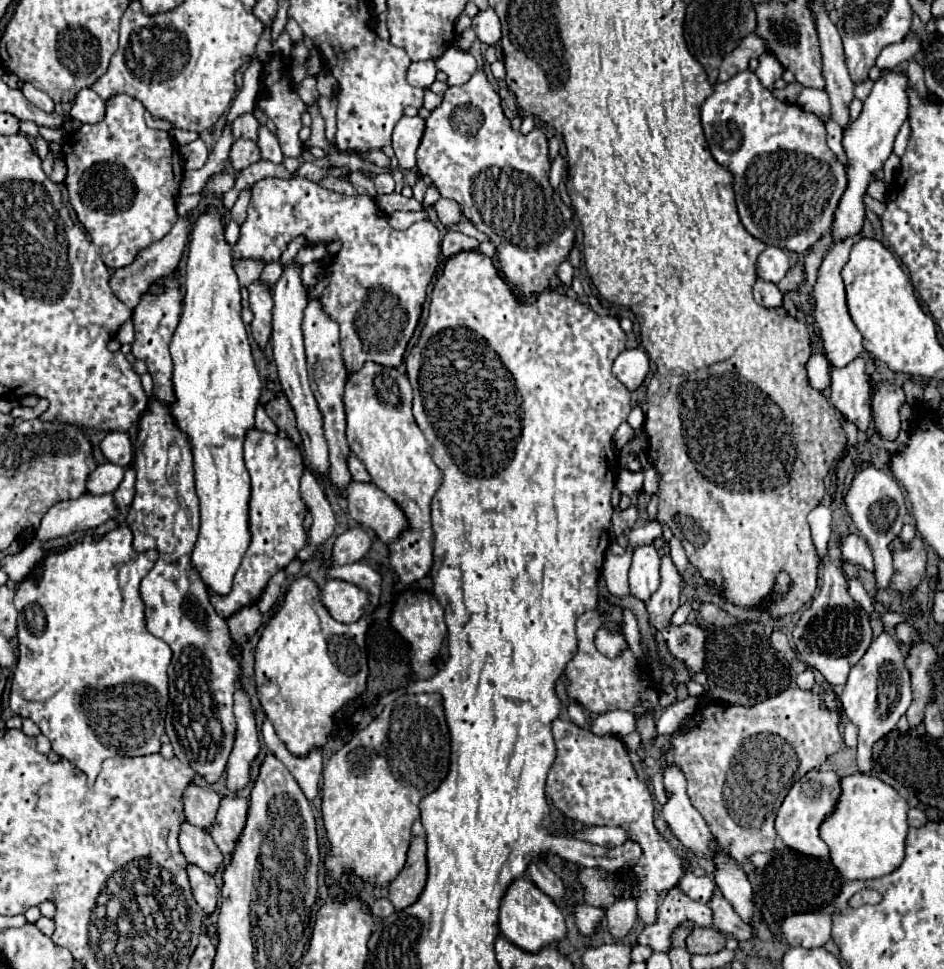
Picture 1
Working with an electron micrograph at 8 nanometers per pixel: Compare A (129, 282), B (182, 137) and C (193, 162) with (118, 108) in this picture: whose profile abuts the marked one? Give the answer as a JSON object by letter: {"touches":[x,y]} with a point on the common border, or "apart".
{"A":{"touches":[147,245]},"B":{"touches":[173,140]},"C":{"touches":[180,159]}}

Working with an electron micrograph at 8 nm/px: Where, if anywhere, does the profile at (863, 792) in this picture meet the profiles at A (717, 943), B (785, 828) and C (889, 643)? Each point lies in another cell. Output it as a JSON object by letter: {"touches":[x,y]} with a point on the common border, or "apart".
{"A":"apart","B":{"touches":[829,815]},"C":{"touches":[865,773]}}

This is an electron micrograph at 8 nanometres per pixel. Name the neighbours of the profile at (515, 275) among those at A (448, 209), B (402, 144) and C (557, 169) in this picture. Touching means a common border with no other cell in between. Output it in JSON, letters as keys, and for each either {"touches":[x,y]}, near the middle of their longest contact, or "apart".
{"A":{"touches":[455,202]},"B":{"touches":[419,144]},"C":{"touches":[548,178]}}

